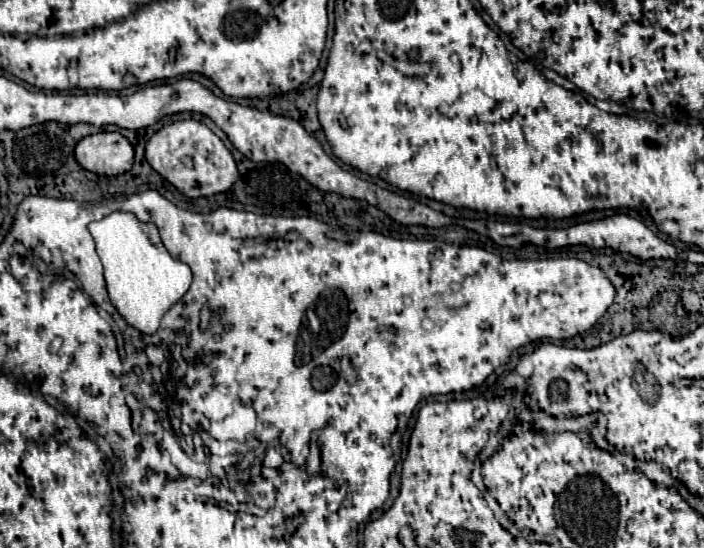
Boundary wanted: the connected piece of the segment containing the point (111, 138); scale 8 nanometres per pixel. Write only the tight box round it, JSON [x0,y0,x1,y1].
[75,131,133,175]

